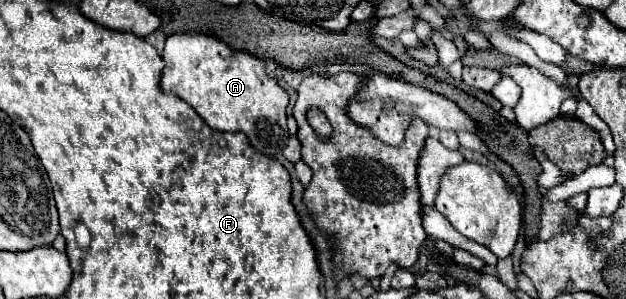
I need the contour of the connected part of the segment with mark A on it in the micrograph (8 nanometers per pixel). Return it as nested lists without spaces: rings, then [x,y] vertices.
[[[172,34],[166,38],[166,46],[162,52],[164,58],[164,72],[162,72],[162,90],[172,92],[186,100],[198,116],[212,126],[212,130],[220,132],[244,132],[254,148],[262,154],[276,156],[288,142],[288,126],[286,126],[286,108],[288,108],[288,94],[278,84],[274,76],[268,76],[266,62],[242,52],[234,50],[222,40],[208,36],[208,34]]]

